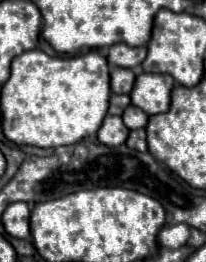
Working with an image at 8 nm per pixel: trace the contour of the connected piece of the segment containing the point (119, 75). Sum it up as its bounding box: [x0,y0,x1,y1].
[110,67,136,93]

